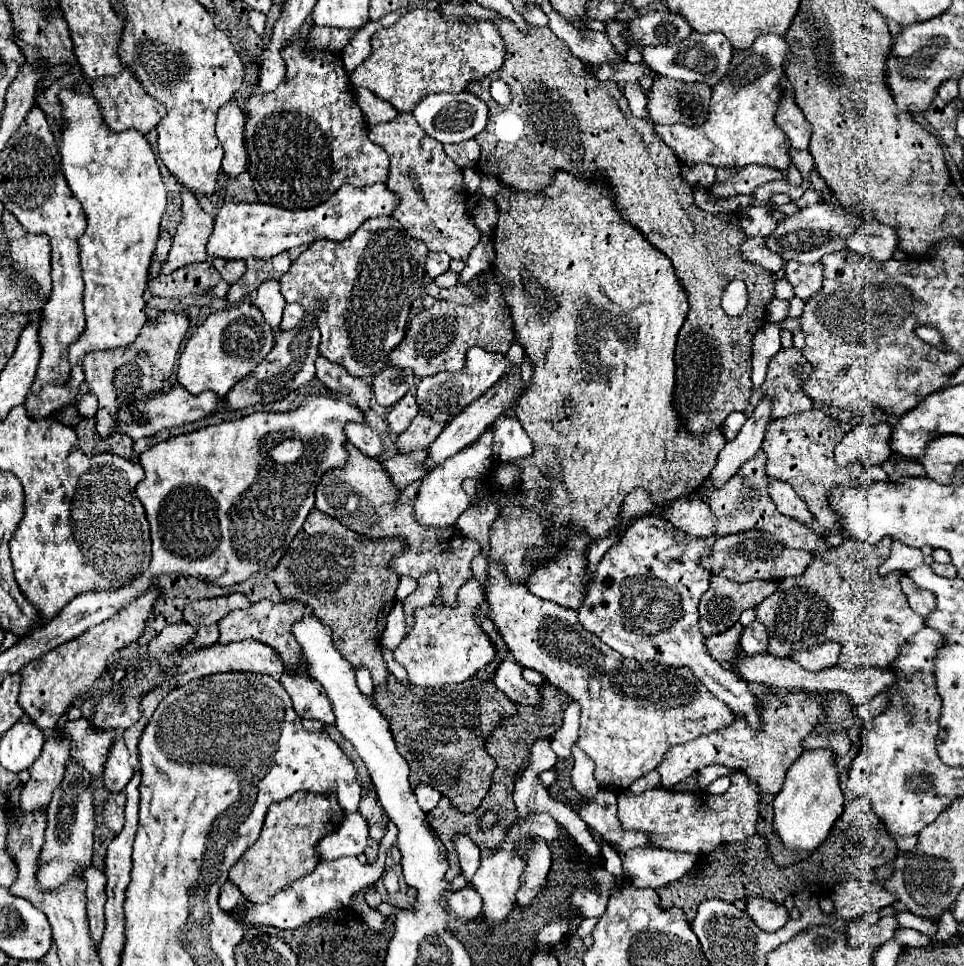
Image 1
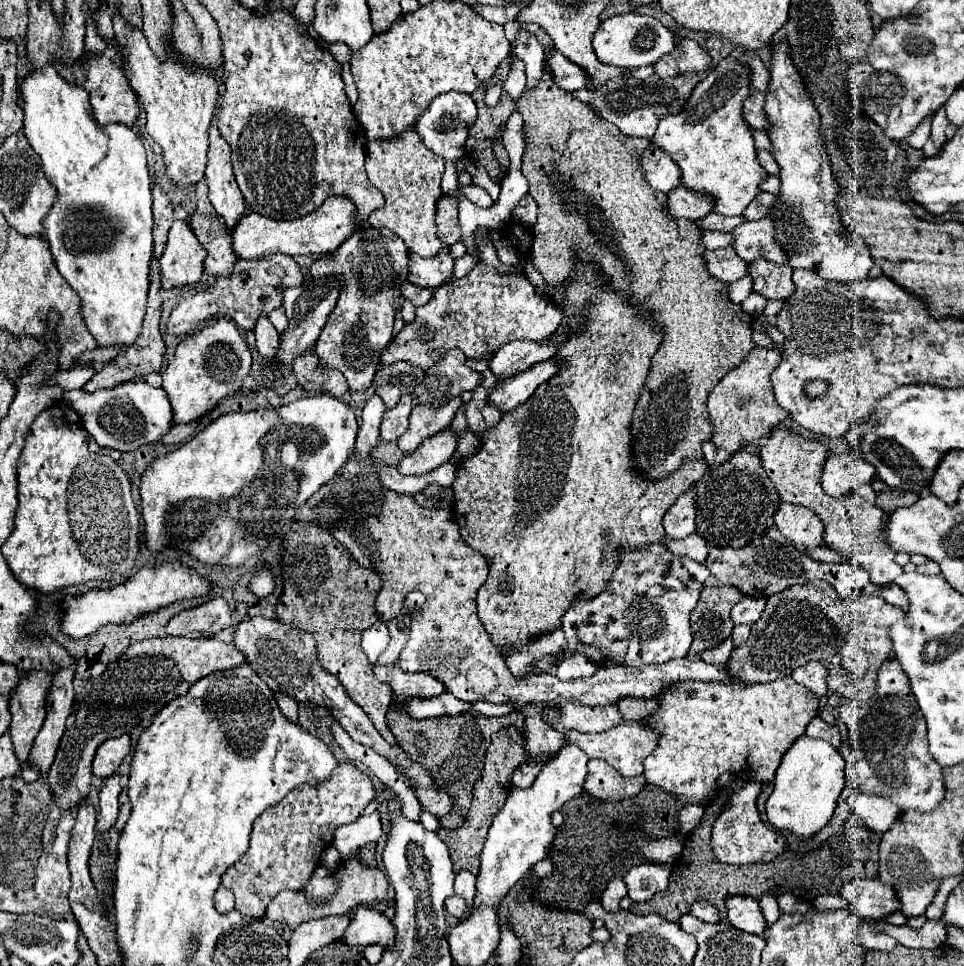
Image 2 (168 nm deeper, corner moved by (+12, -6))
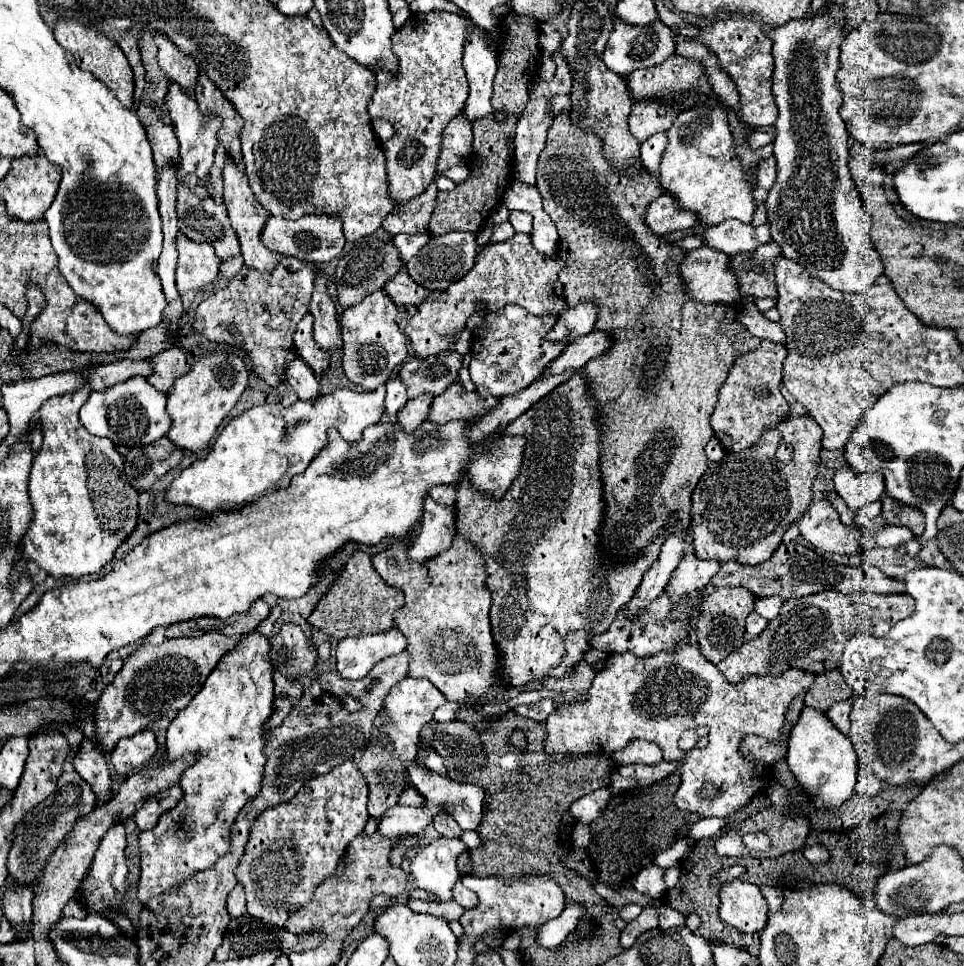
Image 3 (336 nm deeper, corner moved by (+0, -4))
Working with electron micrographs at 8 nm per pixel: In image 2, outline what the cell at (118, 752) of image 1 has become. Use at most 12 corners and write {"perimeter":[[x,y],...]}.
{"perimeter":[[119,774],[107,778],[99,796],[95,830],[109,832],[119,812]]}

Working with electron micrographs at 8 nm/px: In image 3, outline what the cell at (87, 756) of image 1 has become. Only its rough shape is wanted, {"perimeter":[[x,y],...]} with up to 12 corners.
{"perimeter":[[155,734],[121,738],[111,752],[117,774],[141,768],[157,750]]}

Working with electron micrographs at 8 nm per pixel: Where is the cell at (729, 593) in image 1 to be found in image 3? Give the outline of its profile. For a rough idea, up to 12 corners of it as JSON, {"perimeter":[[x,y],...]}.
{"perimeter":[[715,588],[699,606],[697,640],[709,662],[743,644],[755,596]]}

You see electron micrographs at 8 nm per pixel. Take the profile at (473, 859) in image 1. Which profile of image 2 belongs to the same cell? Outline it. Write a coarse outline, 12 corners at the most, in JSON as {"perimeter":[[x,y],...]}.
{"perimeter":[[467,870],[455,876],[455,894],[467,900],[467,910],[459,922],[471,914],[475,882]]}

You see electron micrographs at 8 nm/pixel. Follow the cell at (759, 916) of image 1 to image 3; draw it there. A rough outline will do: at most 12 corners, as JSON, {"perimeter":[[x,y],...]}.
{"perimeter":[[751,882],[721,888],[719,916],[741,932],[761,932],[767,900]]}

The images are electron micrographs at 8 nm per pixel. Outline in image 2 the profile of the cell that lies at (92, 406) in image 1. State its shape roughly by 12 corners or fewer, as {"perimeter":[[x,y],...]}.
{"perimeter":[[151,266],[143,332],[85,390],[159,372],[165,354],[161,270]]}

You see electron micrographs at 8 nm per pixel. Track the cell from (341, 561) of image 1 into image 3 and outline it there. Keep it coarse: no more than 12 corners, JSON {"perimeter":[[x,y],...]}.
{"perimeter":[[355,550],[307,624],[335,642],[383,632],[403,592]]}

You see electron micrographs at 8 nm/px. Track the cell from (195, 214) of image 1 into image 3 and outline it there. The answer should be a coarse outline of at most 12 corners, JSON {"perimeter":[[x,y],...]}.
{"perimeter":[[177,234],[177,290],[201,290],[221,260],[211,244]]}

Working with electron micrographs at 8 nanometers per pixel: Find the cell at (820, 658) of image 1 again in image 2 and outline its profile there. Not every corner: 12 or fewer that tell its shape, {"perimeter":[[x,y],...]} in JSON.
{"perimeter":[[817,662],[795,670],[791,678],[815,696],[827,696],[827,670]]}

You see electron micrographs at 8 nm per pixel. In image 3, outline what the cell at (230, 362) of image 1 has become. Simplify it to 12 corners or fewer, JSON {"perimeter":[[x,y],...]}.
{"perimeter":[[235,352],[201,356],[169,392],[167,438],[207,448],[249,386]]}

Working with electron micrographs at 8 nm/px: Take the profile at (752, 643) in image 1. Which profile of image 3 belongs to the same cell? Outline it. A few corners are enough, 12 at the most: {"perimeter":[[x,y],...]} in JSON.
{"perimeter":[[757,612],[747,618],[747,636],[755,638],[767,626]]}

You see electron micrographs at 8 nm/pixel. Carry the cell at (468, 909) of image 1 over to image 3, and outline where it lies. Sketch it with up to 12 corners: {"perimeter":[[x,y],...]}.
{"perimeter":[[461,882],[453,890],[453,900],[465,910],[475,908],[477,896]]}

